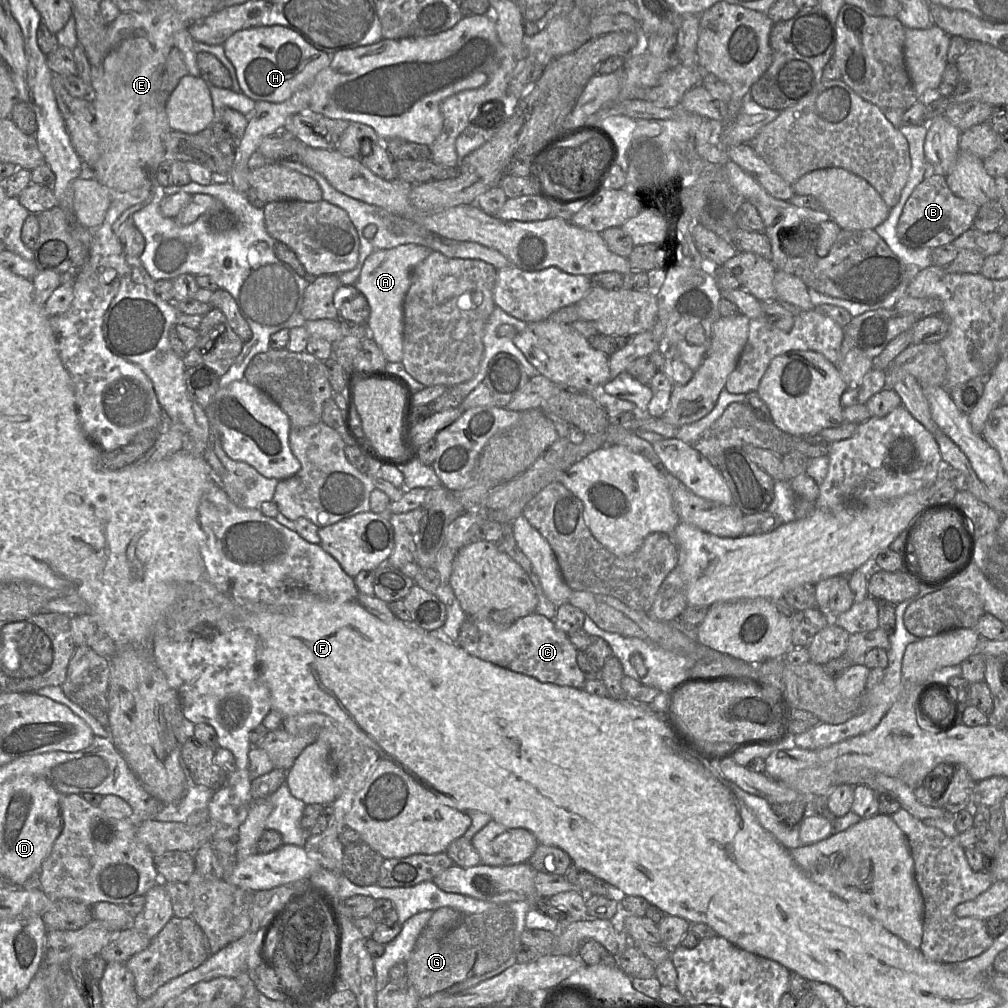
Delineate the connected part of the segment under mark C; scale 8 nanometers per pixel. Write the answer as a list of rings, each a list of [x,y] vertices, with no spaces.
[[[536,612],[517,619],[506,628],[491,620],[467,617],[460,628],[457,644],[483,661],[529,675],[543,683],[582,689],[586,682],[577,663],[578,649],[567,634],[556,628],[554,620]]]

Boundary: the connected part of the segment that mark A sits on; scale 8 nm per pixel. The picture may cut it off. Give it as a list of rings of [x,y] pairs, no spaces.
[[[420,244],[399,245],[373,252],[364,262],[354,287],[368,300],[370,314],[366,327],[387,362],[401,362],[403,358],[404,297],[410,285],[411,273],[430,250]]]

